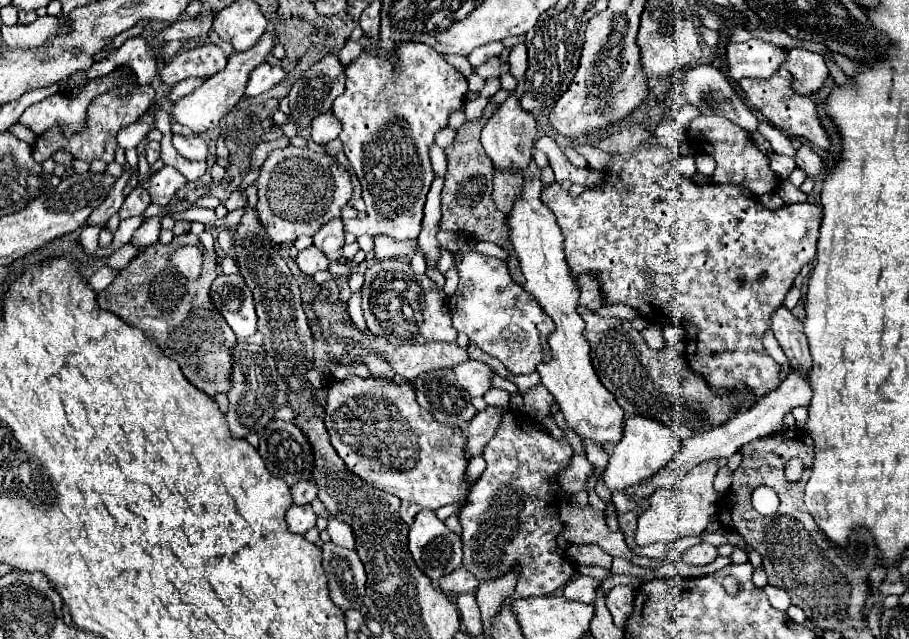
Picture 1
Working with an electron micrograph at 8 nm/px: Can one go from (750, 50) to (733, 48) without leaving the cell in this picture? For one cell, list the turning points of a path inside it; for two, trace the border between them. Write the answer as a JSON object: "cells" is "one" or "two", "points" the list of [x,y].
{"cells":"one","points":[[750,53]]}

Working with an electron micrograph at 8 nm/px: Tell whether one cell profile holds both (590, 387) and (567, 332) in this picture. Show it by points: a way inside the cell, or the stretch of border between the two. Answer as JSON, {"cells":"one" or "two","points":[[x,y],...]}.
{"cells":"one","points":[[576,355]]}

